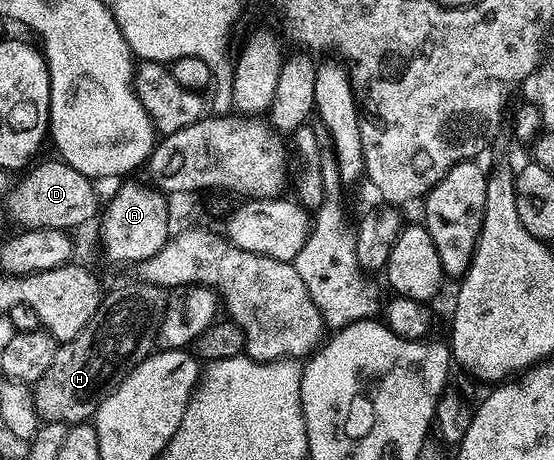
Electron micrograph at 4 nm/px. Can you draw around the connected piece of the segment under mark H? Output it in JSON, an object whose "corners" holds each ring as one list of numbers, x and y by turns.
{"corners":[[148,281,129,283,126,287,117,287,102,298,97,307,95,317,87,321,87,325,74,339,66,339,58,346,55,361,51,361,51,369,43,373,43,377,32,388,33,400,37,413,47,423,84,423,92,420,97,414,99,404,111,394,147,355,158,350,161,338,161,322,169,304,166,288]]}

